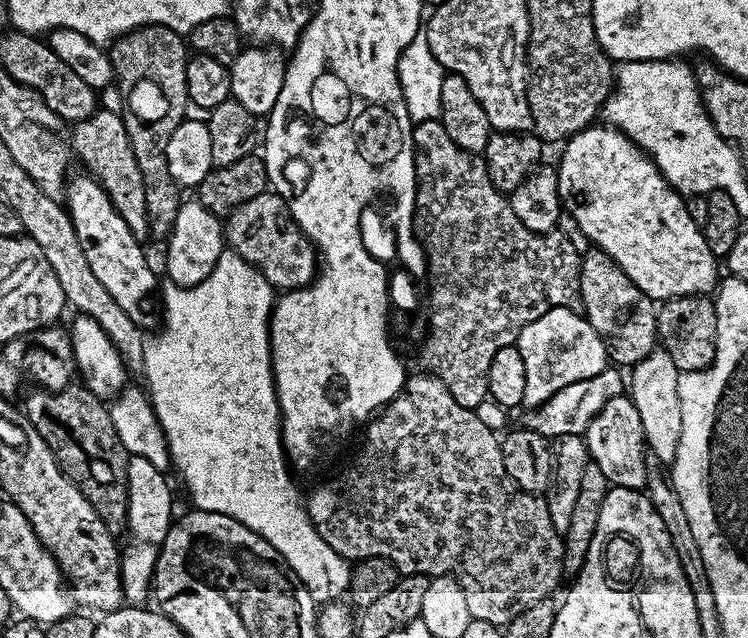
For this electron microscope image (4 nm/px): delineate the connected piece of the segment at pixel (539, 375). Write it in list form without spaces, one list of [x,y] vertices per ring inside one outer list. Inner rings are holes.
[[[552,308],[546,314],[534,318],[522,330],[515,346],[520,349],[525,366],[525,396],[523,403],[539,406],[549,400],[562,386],[570,382],[582,382],[582,378],[594,378],[603,368],[609,367],[608,352],[602,338],[579,312],[568,308]]]

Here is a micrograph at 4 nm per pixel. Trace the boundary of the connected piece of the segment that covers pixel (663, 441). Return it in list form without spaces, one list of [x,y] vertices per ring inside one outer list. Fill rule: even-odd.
[[[661,346],[653,348],[652,353],[642,362],[631,365],[630,395],[642,418],[642,434],[647,451],[657,456],[665,466],[671,465],[678,454],[678,442],[682,438],[682,402],[678,398],[678,366],[670,359],[670,354]]]

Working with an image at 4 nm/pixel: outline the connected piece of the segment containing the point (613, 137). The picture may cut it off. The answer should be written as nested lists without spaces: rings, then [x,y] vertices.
[[[603,126],[604,128],[596,127],[586,127],[578,134],[570,137],[563,145],[564,153],[560,156],[560,164],[558,163],[560,198],[563,207],[567,211],[568,208],[572,211],[572,216],[576,219],[576,224],[580,227],[581,234],[589,240],[587,243],[601,248],[606,254],[610,254],[610,258],[614,258],[614,262],[618,262],[618,266],[622,266],[624,273],[636,283],[638,290],[645,292],[654,302],[673,300],[676,296],[703,296],[711,293],[713,291],[711,288],[716,284],[716,264],[718,264],[718,257],[712,253],[710,246],[706,246],[706,238],[704,237],[703,231],[698,226],[694,226],[694,218],[690,218],[685,197],[668,185],[666,178],[658,170],[658,166],[654,161],[649,160],[646,153],[624,132],[611,126]]]

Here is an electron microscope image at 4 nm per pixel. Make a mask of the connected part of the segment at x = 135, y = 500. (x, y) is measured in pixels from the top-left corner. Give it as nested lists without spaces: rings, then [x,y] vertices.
[[[131,455],[127,464],[128,508],[126,532],[132,538],[128,550],[123,549],[120,557],[120,577],[122,578],[125,601],[132,606],[143,605],[150,596],[152,581],[155,577],[156,560],[160,544],[169,532],[174,519],[172,512],[172,492],[165,480],[165,473],[160,471],[144,457]]]

